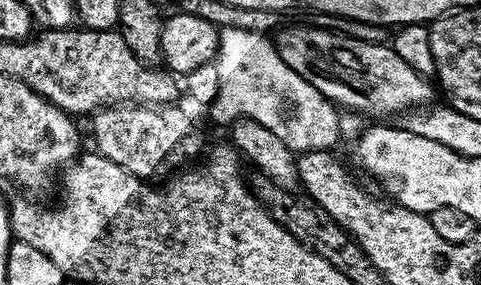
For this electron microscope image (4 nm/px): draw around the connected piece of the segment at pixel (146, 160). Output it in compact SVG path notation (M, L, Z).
M128 102L104 106L94 113L93 119L91 132L99 155L117 162L138 180L155 182L158 176L170 177L190 165L194 156L202 157L205 152L202 130L189 113L182 112L175 104L156 106Z

